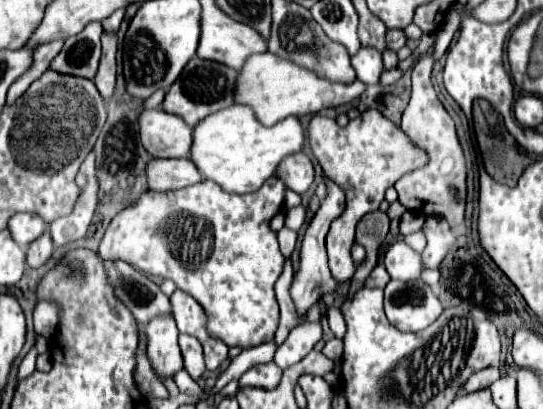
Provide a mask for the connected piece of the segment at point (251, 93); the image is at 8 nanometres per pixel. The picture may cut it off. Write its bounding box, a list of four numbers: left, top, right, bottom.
[236,51,366,125]

